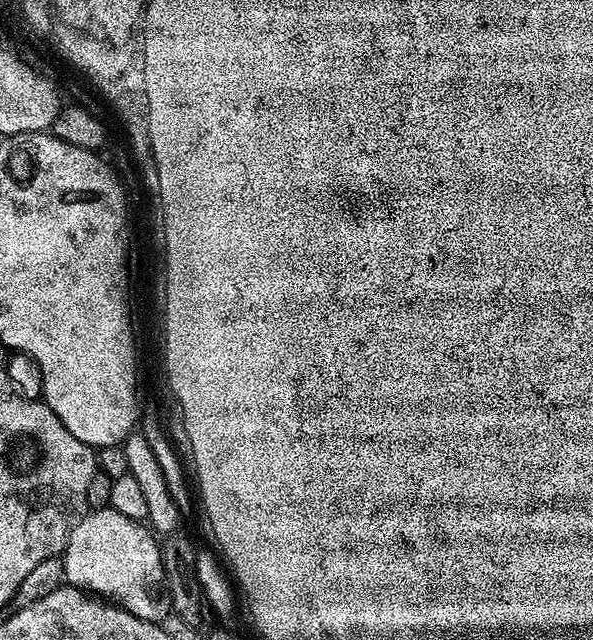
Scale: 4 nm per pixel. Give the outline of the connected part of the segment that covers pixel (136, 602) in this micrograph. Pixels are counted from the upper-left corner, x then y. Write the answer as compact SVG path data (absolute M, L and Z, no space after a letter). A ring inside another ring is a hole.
M104 506L85 516L78 521L77 526L72 527L67 537L67 546L61 553L63 572L67 575L66 583L96 597L108 596L109 599L116 600L119 603L116 605L126 609L136 620L156 622L155 620L161 619L169 612L169 604L165 599L163 558L159 554L156 537L142 523L128 520L125 514L118 513L110 506Z

